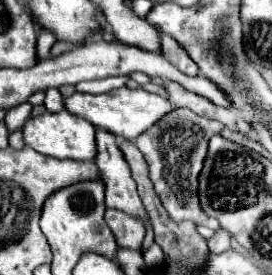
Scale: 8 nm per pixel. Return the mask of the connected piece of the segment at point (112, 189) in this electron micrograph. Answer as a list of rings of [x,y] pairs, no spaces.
[[[97,129],[97,157],[95,165],[101,171],[105,183],[105,203],[107,207],[115,207],[137,215],[141,221],[147,219],[147,211],[137,195],[135,181],[131,177],[131,169],[117,145],[117,137],[109,131]]]

